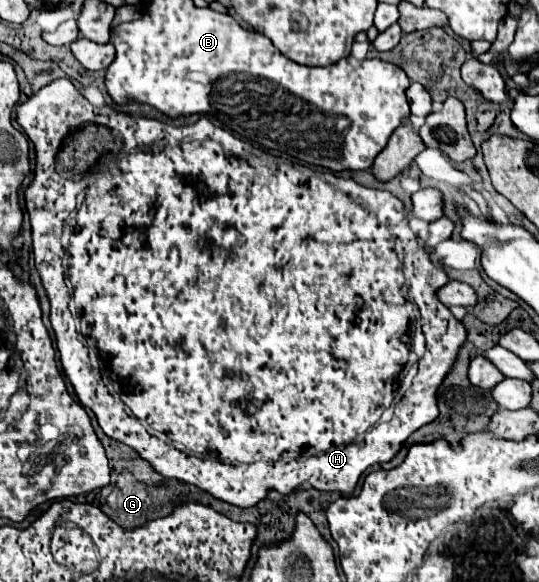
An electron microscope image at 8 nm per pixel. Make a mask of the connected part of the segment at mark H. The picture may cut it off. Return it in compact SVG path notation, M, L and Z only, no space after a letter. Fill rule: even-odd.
M59 78L47 84L27 102L23 102L17 108L17 122L23 126L37 152L35 178L25 190L25 202L27 208L33 208L29 210L29 218L33 230L35 266L51 302L51 326L55 330L63 372L73 384L79 402L93 410L103 432L109 438L137 450L141 458L145 458L159 474L193 484L213 494L215 498L241 508L255 506L267 496L269 490L289 494L303 482L311 482L311 486L317 490L349 494L353 492L365 468L389 462L417 428L437 418L437 386L443 382L451 364L455 362L457 350L463 344L467 330L449 312L449 308L437 300L437 288L447 284L449 278L445 274L443 280L443 270L435 268L429 260L429 252L419 246L417 236L407 226L403 202L397 200L391 192L363 187L355 184L351 178L341 178L329 171L315 172L307 166L279 162L275 156L267 156L263 150L257 150L247 142L231 136L227 128L213 124L207 117L201 117L193 126L177 128L145 116L133 118L109 106L95 108L71 84L69 78ZM67 222L73 230L73 236L69 238L69 266L63 268L65 248L61 244L61 234ZM393 234L397 242L401 242L401 248L396 244ZM409 298L421 314L421 328L427 338L427 350L421 358L421 366L413 378L411 388L395 402L393 416L387 422L381 422L383 412L393 404L397 384L401 382L401 372L415 358L411 354L413 338L409 330ZM75 314L79 314L79 326L85 322L85 332L79 330ZM78 336L87 338L85 345ZM85 346L95 358L97 370L91 366ZM107 386L117 386L117 394L121 394L125 402L121 402L121 398L113 398ZM193 434L203 434L203 440L195 440Z

